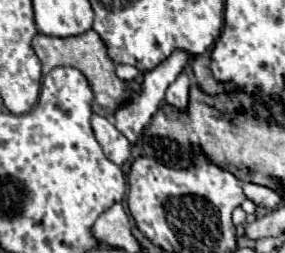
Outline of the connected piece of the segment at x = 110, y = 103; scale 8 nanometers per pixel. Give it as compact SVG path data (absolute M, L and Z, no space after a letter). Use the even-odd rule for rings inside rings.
M93 29L83 35L65 37L65 39L49 37L49 35L35 35L33 49L43 65L43 73L49 73L53 67L61 65L61 67L75 67L87 77L87 81L93 89L93 95L95 95L93 105L91 105L93 113L101 113L103 117L111 117L113 109L117 109L117 105L121 105L121 101L125 101L125 97L129 97L129 93L131 93L131 89L127 89L127 85L115 75L115 63L109 61L109 55L105 53L105 45Z

